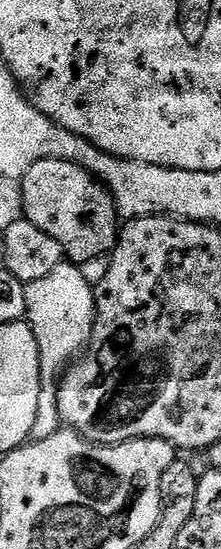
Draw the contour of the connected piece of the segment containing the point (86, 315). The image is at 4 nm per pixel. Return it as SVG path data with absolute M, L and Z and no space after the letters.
M71 261L58 265L52 273L26 286L26 322L38 341L40 354L40 392L38 393L38 417L34 417L31 442L46 441L61 430L58 413L58 384L70 364L87 348L96 320L96 292L86 281L83 270Z

